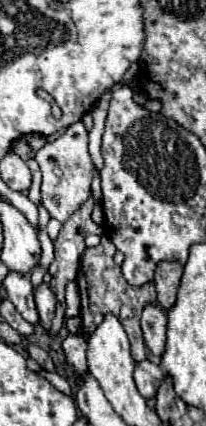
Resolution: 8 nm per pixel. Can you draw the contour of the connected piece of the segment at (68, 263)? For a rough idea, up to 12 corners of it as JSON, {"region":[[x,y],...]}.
{"region":[[94,198],[64,222],[48,266],[57,304],[50,334],[64,326],[64,286],[80,270],[84,238],[92,222]]}

